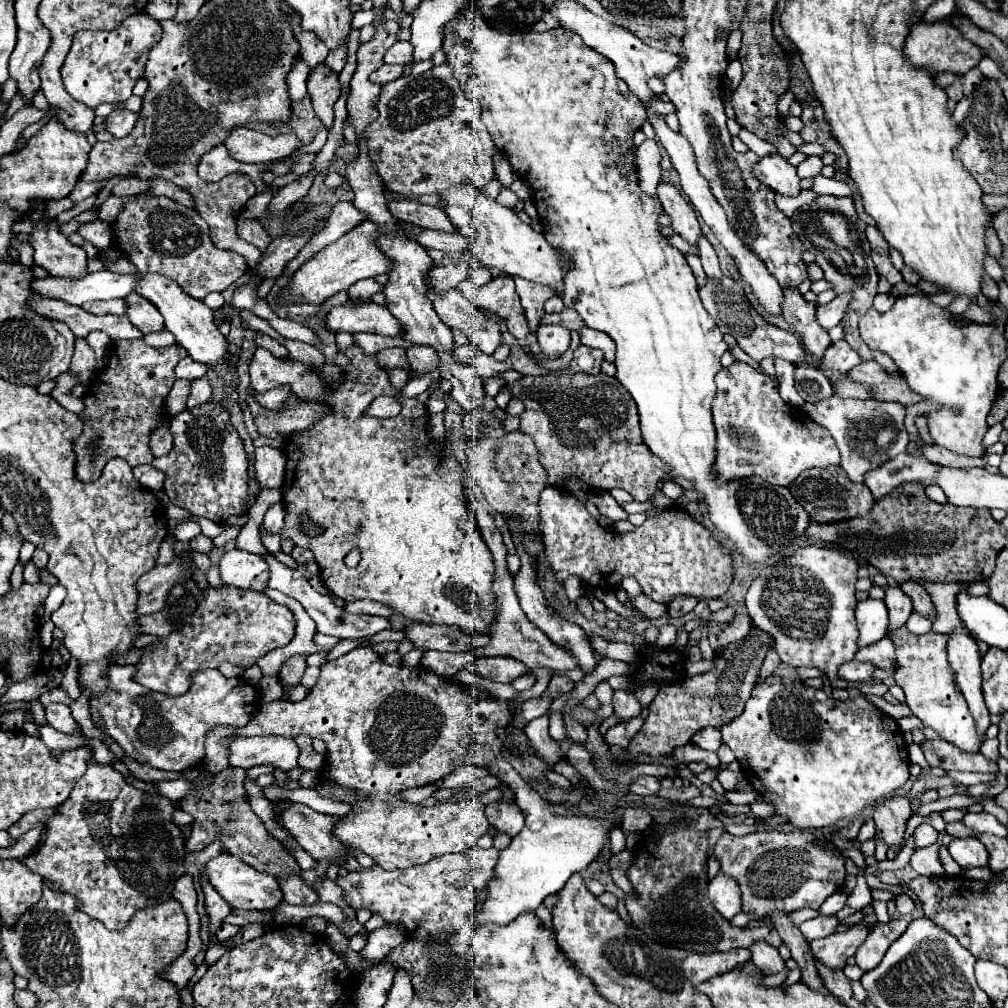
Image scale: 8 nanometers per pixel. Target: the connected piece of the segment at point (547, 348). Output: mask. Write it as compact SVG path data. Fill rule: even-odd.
M543 324L535 336L545 354L563 354L571 344L571 330L561 324Z

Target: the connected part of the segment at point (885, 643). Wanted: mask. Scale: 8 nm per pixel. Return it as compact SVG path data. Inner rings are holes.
M885 636L881 638L877 644L871 644L867 648L861 648L857 652L857 660L865 660L865 662L873 662L877 668L887 668L887 670L893 670L893 664L895 664L895 646L893 642Z

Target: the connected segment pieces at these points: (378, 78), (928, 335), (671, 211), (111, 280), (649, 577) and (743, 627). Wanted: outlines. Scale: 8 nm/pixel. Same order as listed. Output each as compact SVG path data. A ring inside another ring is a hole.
M383 64L379 70L375 70L371 76L369 76L369 80L373 82L373 84L379 84L379 86L383 86L383 84L387 84L387 82L391 82L391 80L397 80L397 78L401 78L403 76L403 66L395 66L395 64Z
M907 294L907 296L897 296L895 304L891 306L891 310L879 314L875 308L867 310L867 314L859 320L859 330L861 330L861 338L865 340L865 344L873 350L885 352L899 368L899 372L905 376L905 380L909 382L911 390L915 390L917 394L921 394L927 400L939 402L943 404L943 408L939 412L933 412L927 416L929 422L929 432L931 438L935 440L935 444L955 452L955 454L965 454L965 456L983 456L985 448L981 446L983 434L987 432L987 414L991 410L993 400L999 394L999 386L997 386L997 370L1001 366L1001 362L1007 358L1005 352L1005 322L1007 316L1003 316L1003 310L999 306L999 302L993 304L993 322L991 324L965 324L965 326L957 326L957 320L953 318L953 314L947 308L939 308L935 306L929 296L925 294ZM947 406L957 406L959 414L953 414L951 408Z
M659 180L659 186L657 186L657 196L661 200L661 206L663 210L671 216L673 224L671 228L683 236L687 242L697 242L697 238L701 236L701 228L699 228L699 222L697 222L697 216L695 216L695 210L693 206L687 202L687 198L667 180Z
M107 270L87 274L85 278L79 278L79 280L55 278L55 276L45 276L45 278L33 278L31 280L31 290L37 292L39 296L63 300L67 304L83 304L83 302L89 302L89 300L115 300L115 298L125 298L127 294L133 292L133 288L135 288L135 278L131 278L131 276L123 278L121 274L111 274Z
M547 486L541 494L541 534L545 562L561 584L567 576L579 576L591 588L613 588L625 576L635 576L643 594L669 604L677 594L693 594L699 600L721 598L733 582L733 558L719 546L711 530L693 520L681 506L649 516L643 526L629 534L617 534L599 526L585 504L563 490Z
M735 614L733 622L723 628L723 634L719 634L719 646L723 648L729 642L739 642L741 638L747 636L749 630L751 630L749 614Z

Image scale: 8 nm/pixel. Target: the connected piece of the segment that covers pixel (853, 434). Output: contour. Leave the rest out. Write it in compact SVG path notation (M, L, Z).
M831 396L829 400L819 400L817 404L805 404L803 408L815 422L819 422L831 432L841 452L841 468L855 484L863 484L865 474L869 470L879 468L883 462L895 458L907 448L909 436L903 426L905 406L899 406L895 402L843 400Z

